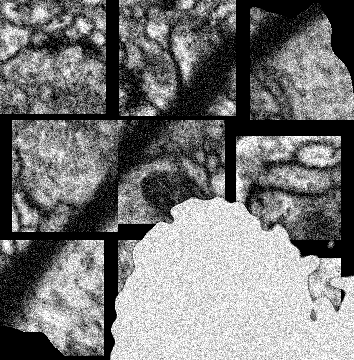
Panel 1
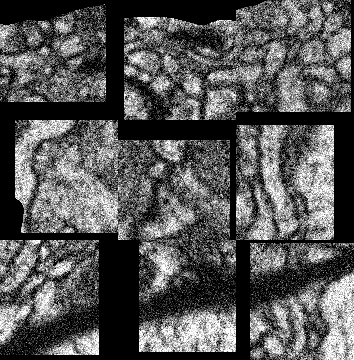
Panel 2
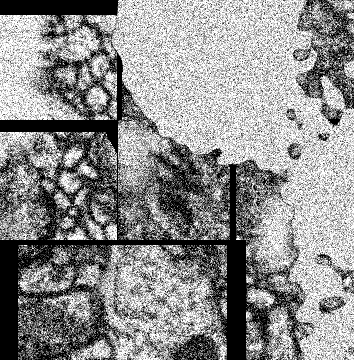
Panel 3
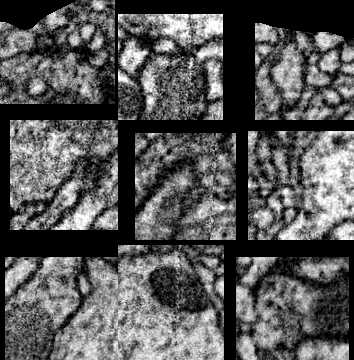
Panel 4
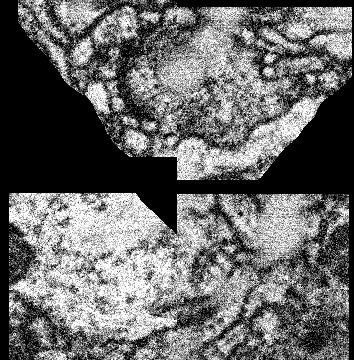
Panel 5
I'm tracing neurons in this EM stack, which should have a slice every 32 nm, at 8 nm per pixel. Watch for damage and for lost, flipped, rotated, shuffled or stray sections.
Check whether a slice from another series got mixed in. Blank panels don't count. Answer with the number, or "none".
none

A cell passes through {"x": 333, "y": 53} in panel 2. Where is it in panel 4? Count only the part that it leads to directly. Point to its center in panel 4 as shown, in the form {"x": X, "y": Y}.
{"x": 331, "y": 63}

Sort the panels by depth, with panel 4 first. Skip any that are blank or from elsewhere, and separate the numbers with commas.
4, 1, 3, 5, 2

